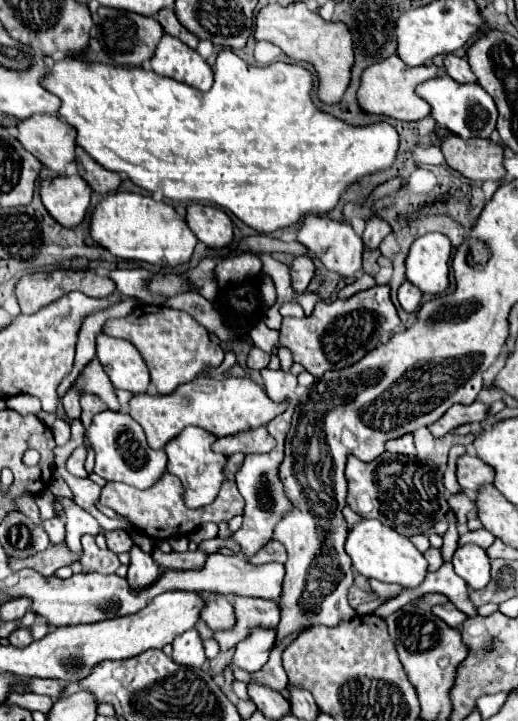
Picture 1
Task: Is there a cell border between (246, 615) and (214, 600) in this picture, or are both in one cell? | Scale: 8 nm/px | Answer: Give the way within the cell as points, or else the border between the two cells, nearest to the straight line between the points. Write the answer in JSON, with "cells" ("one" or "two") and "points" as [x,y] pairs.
{"cells":"two","points":[[214,633],[225,631],[235,627],[237,619],[235,616],[233,603]]}

